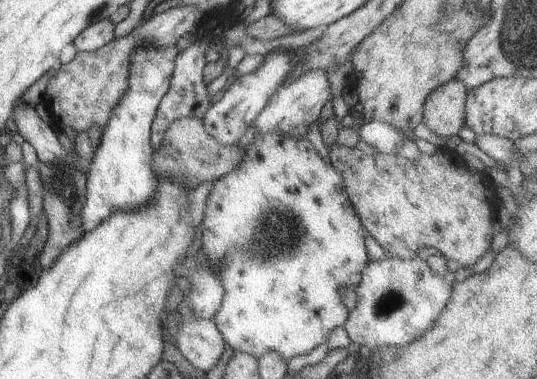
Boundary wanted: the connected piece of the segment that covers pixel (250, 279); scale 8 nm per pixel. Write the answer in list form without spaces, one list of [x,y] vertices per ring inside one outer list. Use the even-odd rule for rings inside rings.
[[[265,134],[258,135],[254,137],[254,140],[246,147],[246,152],[240,161],[240,164],[234,169],[231,170],[227,175],[220,177],[218,180],[213,181],[214,186],[211,189],[206,200],[206,207],[204,210],[204,218],[202,222],[198,225],[197,229],[201,231],[202,235],[202,245],[201,247],[192,252],[192,255],[186,257],[184,261],[184,266],[186,269],[193,270],[198,266],[203,266],[206,260],[212,260],[212,267],[216,268],[216,275],[221,280],[222,286],[224,287],[225,293],[223,294],[223,299],[217,313],[212,317],[216,328],[223,334],[224,340],[229,343],[232,349],[235,352],[245,352],[253,355],[259,359],[264,353],[276,351],[278,354],[282,355],[282,358],[286,359],[286,362],[292,357],[297,357],[297,355],[309,354],[313,349],[319,347],[319,345],[324,345],[327,343],[329,334],[336,327],[343,326],[346,322],[346,319],[349,317],[350,311],[347,310],[347,307],[343,304],[343,298],[339,294],[339,287],[354,287],[356,288],[359,285],[359,282],[362,280],[362,271],[368,266],[370,262],[369,257],[367,256],[367,248],[365,248],[365,238],[367,236],[366,227],[362,224],[359,214],[355,211],[354,205],[351,203],[349,194],[344,186],[344,181],[342,175],[333,167],[333,164],[330,161],[323,161],[321,155],[315,150],[315,147],[306,136],[283,136],[281,134]]]

